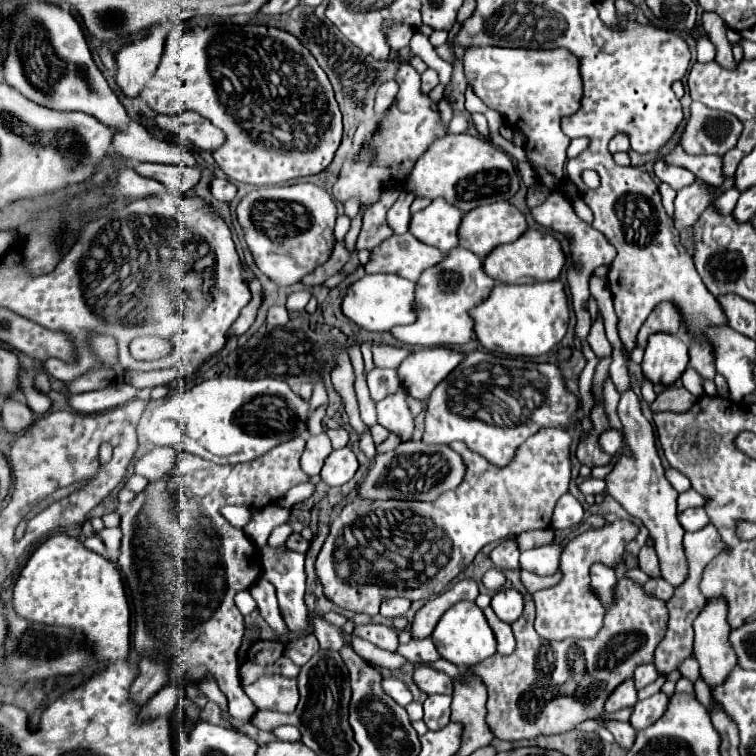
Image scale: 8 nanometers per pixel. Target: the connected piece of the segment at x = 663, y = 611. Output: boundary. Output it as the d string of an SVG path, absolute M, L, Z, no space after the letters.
M620 579L616 587L616 603L606 609L604 625L598 637L590 641L546 641L538 633L534 633L534 601L526 601L524 613L520 619L512 623L516 635L516 651L512 655L492 655L486 661L472 665L468 671L474 673L488 689L488 725L498 739L518 741L518 739L532 739L538 735L562 733L570 731L576 723L586 719L594 719L604 713L606 697L626 679L632 677L634 669L642 663L654 661L654 649L658 641L666 635L668 625L668 609L666 603L658 597L644 591L644 585L632 579Z

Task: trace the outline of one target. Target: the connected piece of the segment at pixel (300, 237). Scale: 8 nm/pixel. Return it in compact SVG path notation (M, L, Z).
M296 183L296 185L270 185L270 187L258 187L252 189L236 207L238 223L244 229L244 237L248 243L248 249L254 257L256 267L262 275L266 275L272 283L290 287L294 283L300 283L304 275L312 273L318 265L322 265L332 249L334 249L334 223L336 223L336 205L332 197L326 193L326 189L314 185L314 183Z

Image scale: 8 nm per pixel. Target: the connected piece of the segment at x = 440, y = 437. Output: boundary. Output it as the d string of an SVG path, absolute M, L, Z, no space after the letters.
M472 351L432 391L426 411L426 443L462 441L486 461L506 467L516 449L544 427L572 431L578 425L578 397L568 391L562 371L554 363L534 363L518 357L496 357Z

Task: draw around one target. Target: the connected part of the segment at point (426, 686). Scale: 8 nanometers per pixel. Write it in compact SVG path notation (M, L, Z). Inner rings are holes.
M416 667L414 671L414 683L426 693L426 695L436 695L436 693L444 693L444 695L452 695L454 693L454 683L452 679L432 667Z

